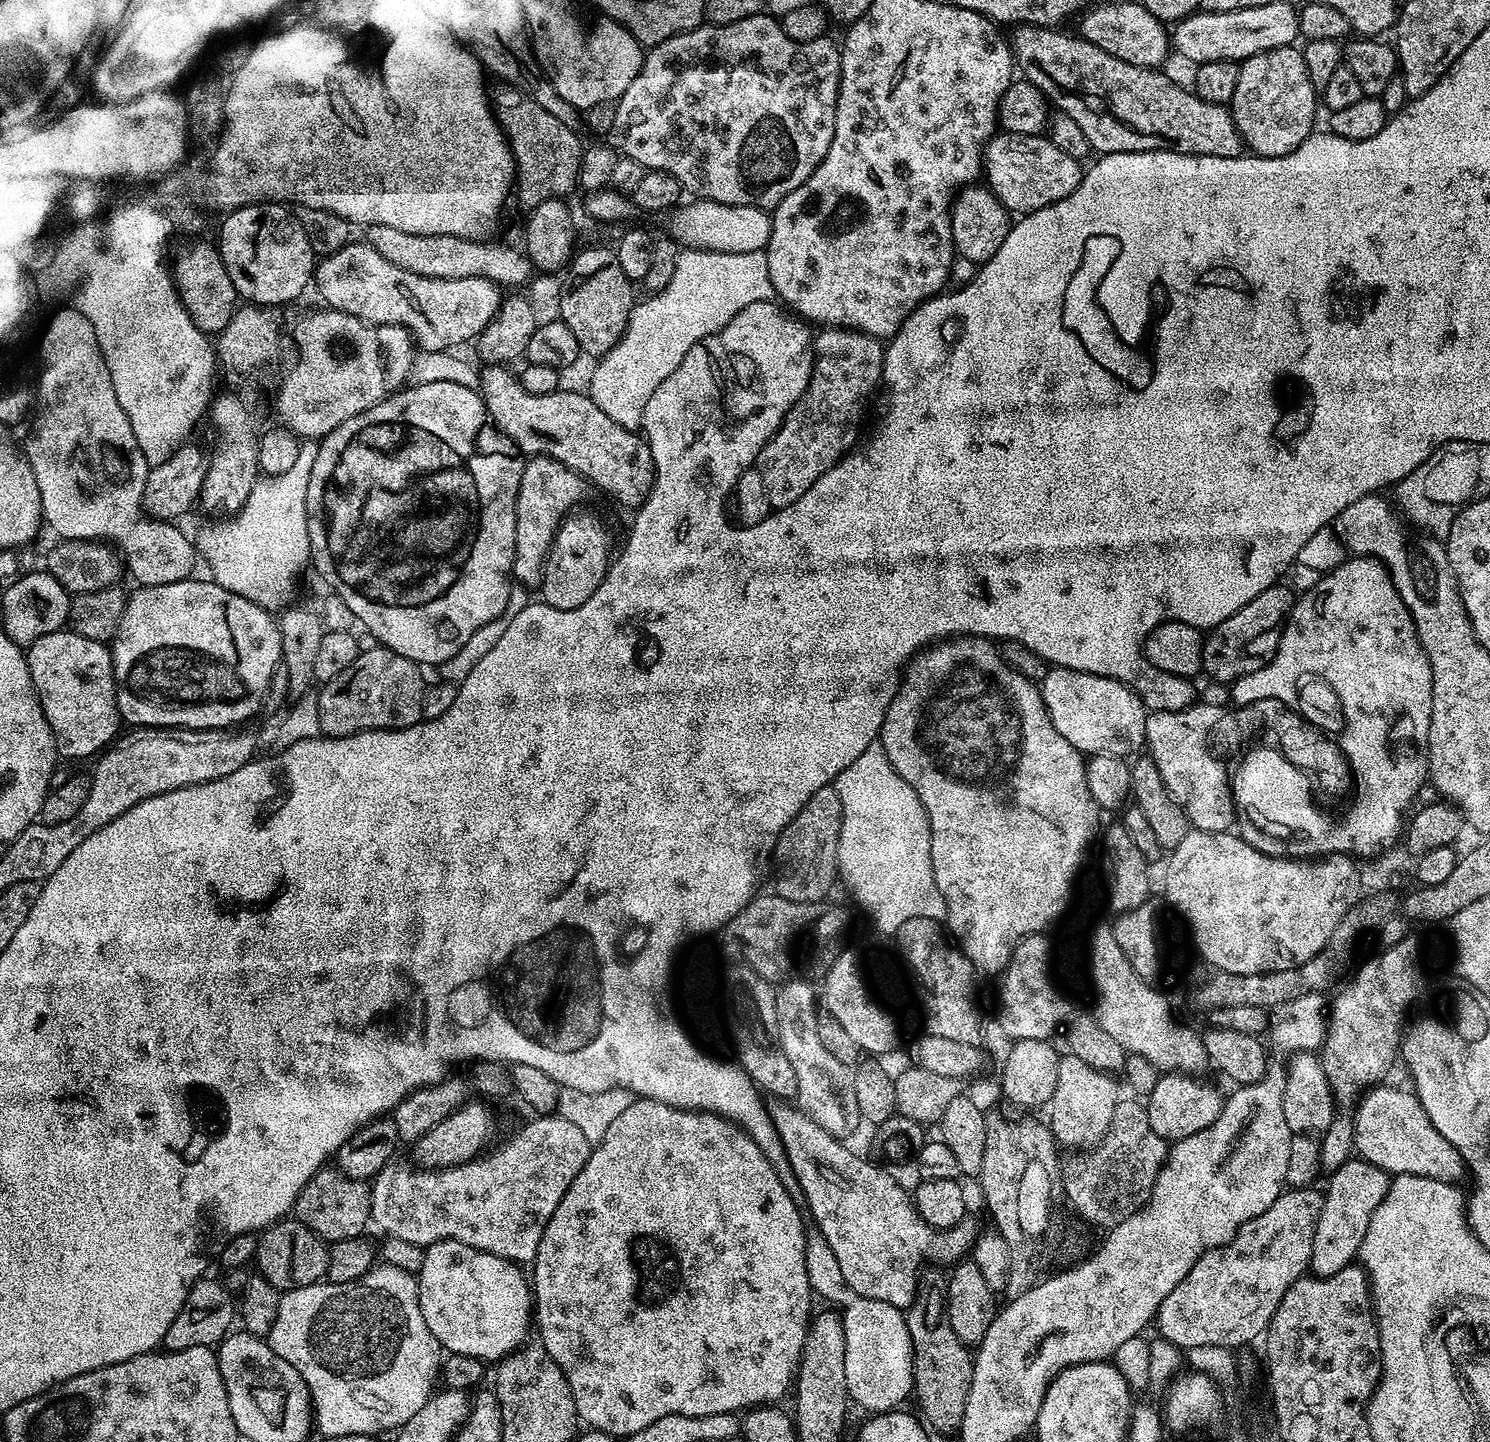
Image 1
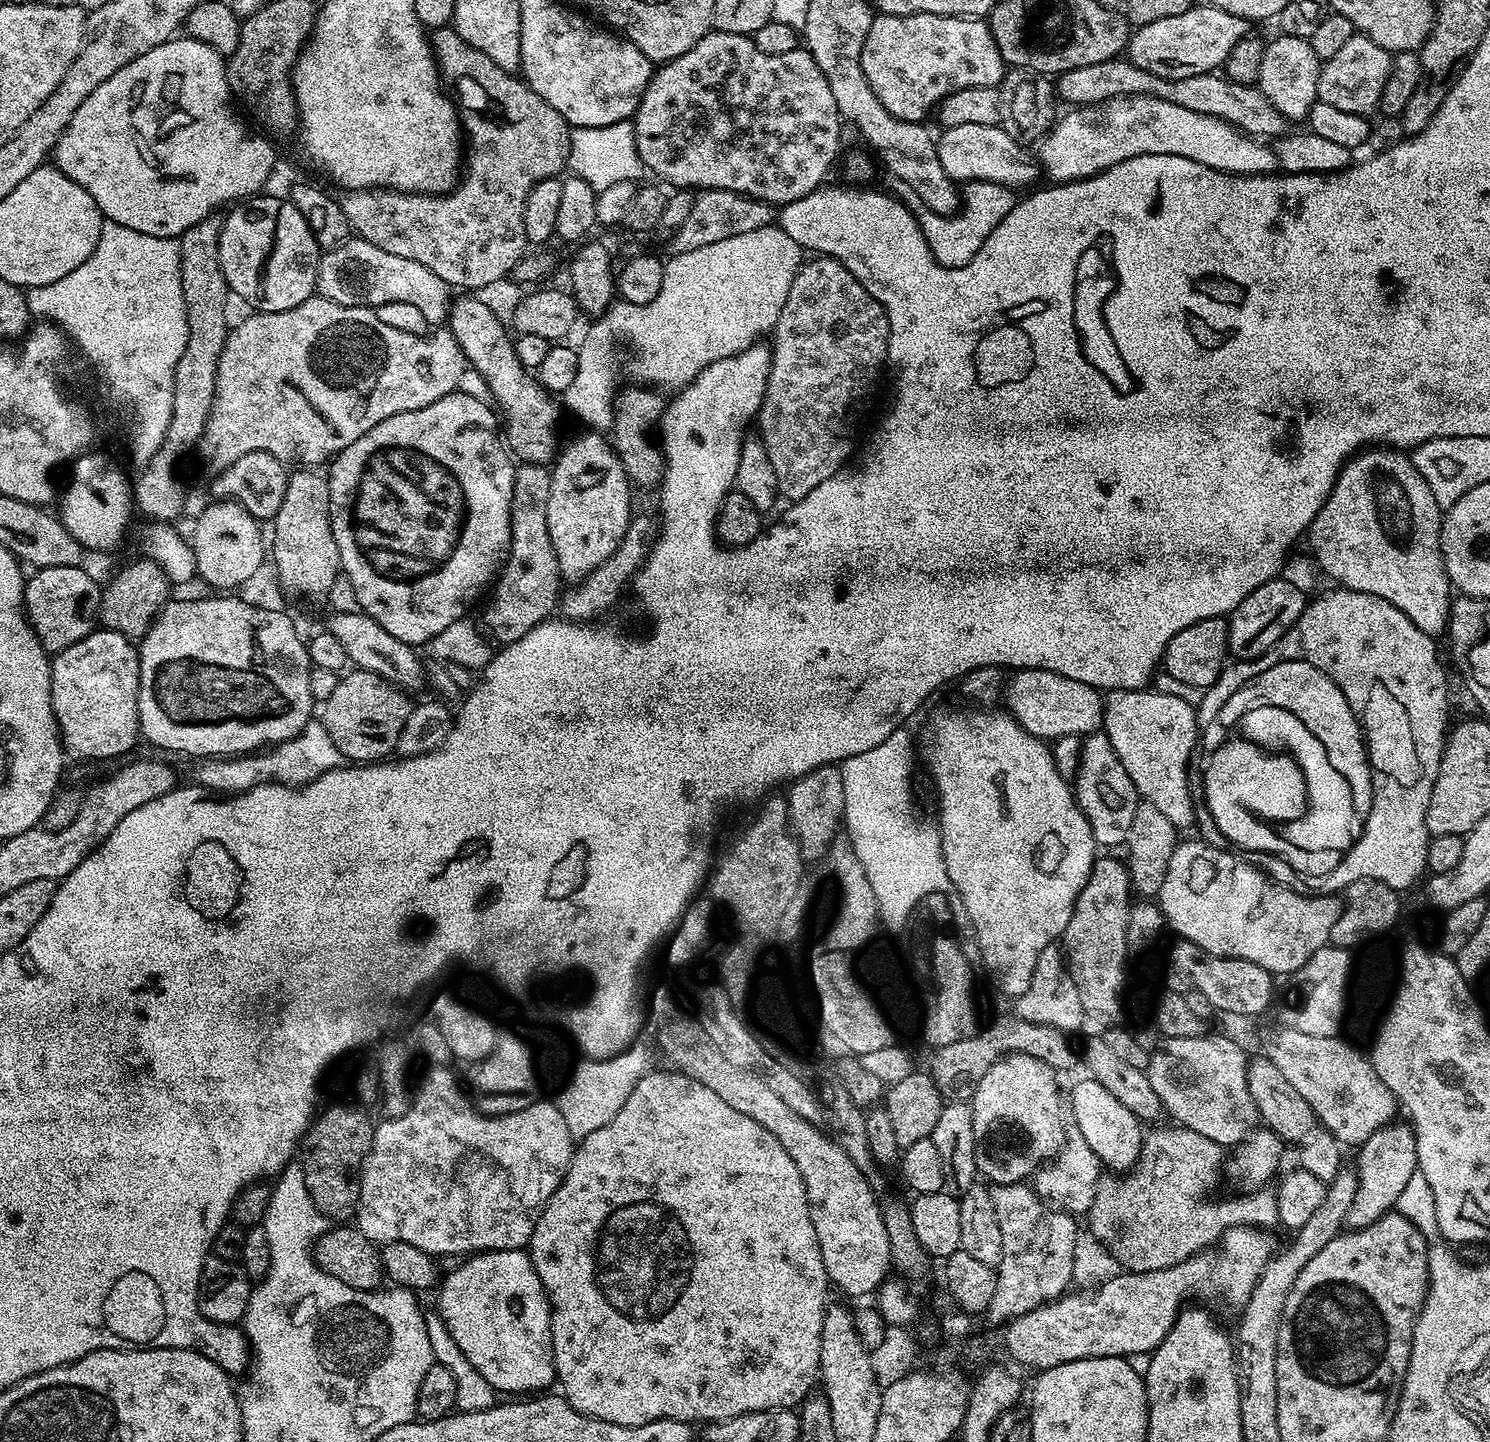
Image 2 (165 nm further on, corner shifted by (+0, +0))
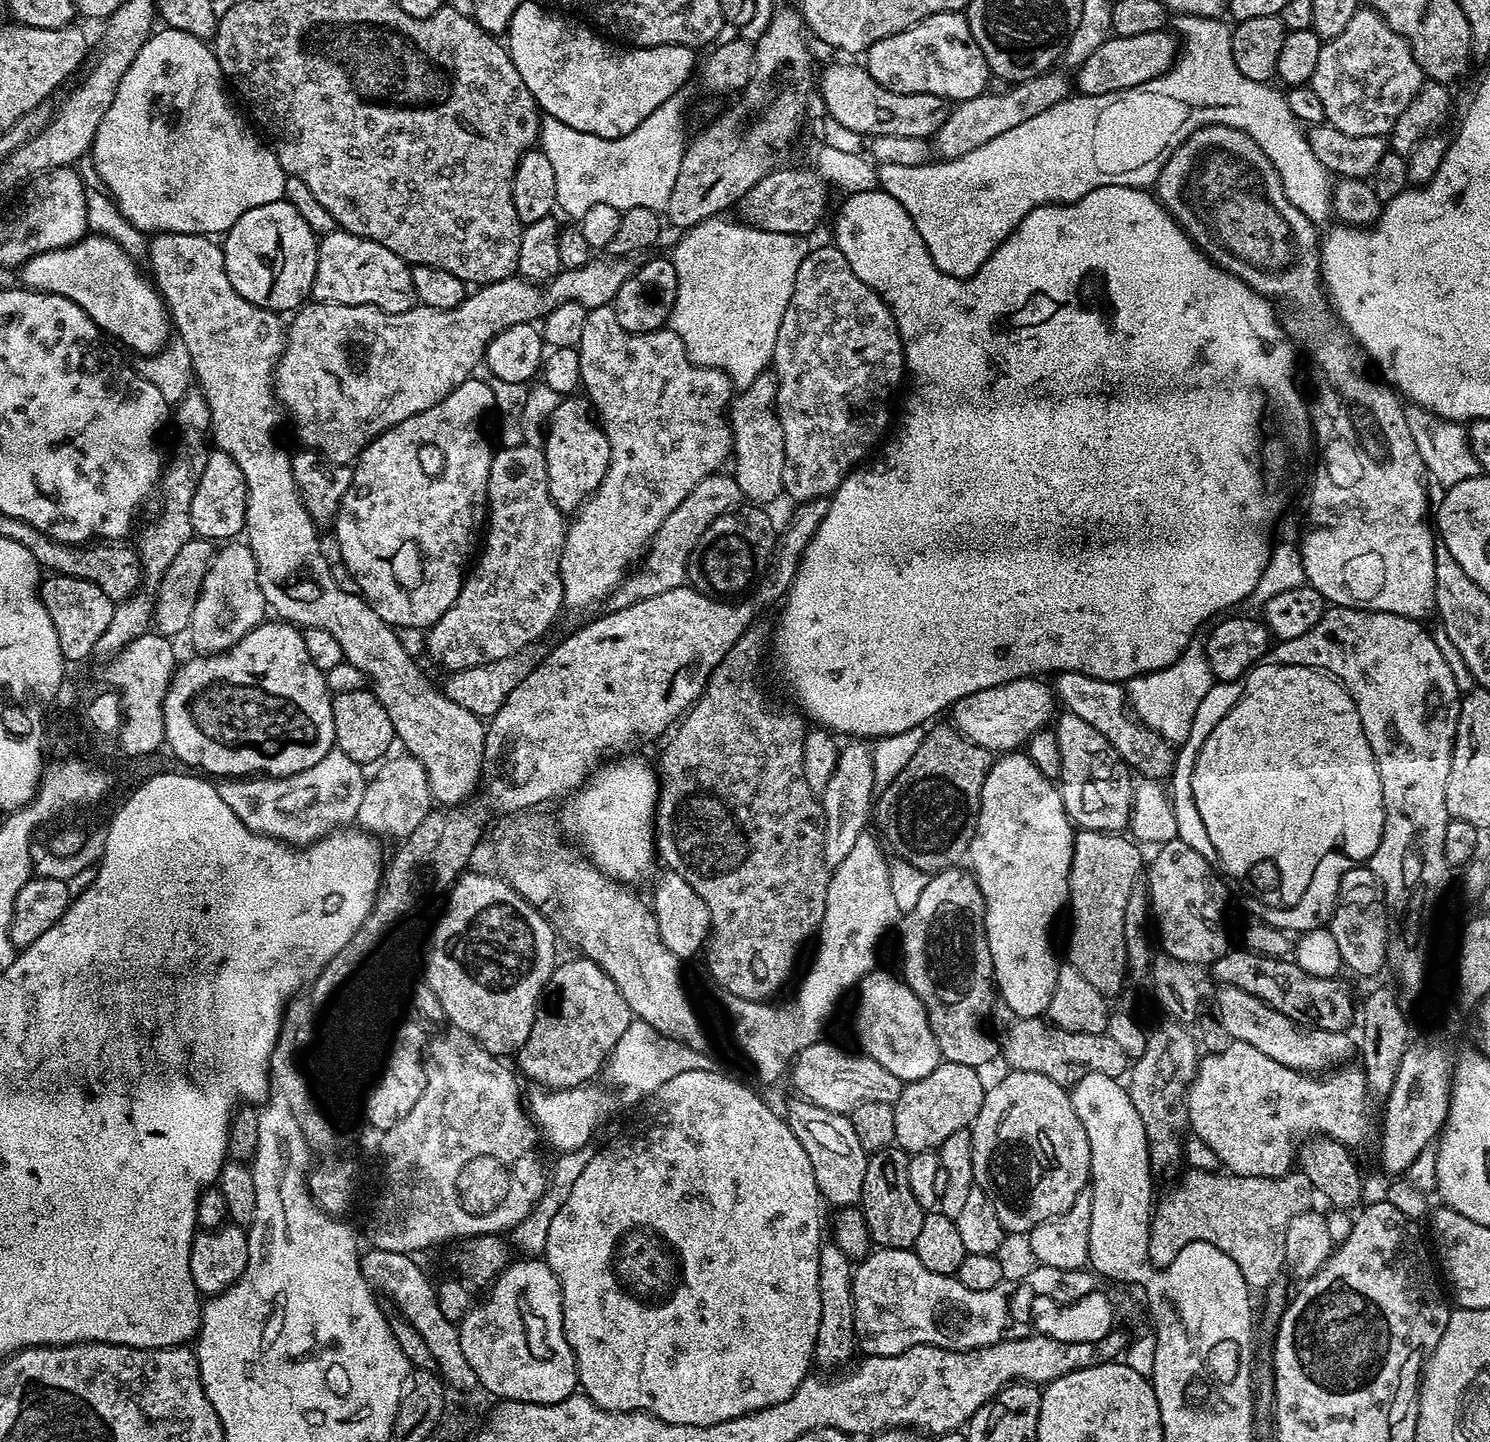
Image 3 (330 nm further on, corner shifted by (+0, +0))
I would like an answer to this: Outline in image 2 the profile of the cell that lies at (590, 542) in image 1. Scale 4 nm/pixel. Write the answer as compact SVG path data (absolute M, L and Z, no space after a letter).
M595 430L581 433L577 440L565 449L563 447L555 457L550 468L550 498L546 502L546 526L550 526L550 542L554 542L554 558L561 581L564 582L585 580L594 570L598 570L598 566L602 566L602 562L606 562L614 550L618 550L634 515L634 509L631 508L632 488L615 447Z

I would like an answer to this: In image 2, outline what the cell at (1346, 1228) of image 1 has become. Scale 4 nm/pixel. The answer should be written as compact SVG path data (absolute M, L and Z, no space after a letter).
M1393 1122L1385 1128L1379 1128L1366 1143L1359 1145L1360 1158L1354 1162L1358 1190L1354 1194L1354 1202L1350 1202L1350 1210L1346 1221L1349 1229L1365 1228L1387 1212L1393 1211L1398 1202L1398 1194L1410 1182L1410 1174L1417 1169L1416 1140L1412 1125L1408 1122Z

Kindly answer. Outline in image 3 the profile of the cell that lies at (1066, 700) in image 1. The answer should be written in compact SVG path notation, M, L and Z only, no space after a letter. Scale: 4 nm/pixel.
M1025 678L1011 680L990 690L978 690L978 694L970 694L952 705L950 723L967 740L982 746L988 752L1015 752L1021 746L1027 745L1028 739L1040 728L1049 727L1057 711L1058 701L1053 695L1053 689L1047 683L1044 685L1044 682L1040 678Z

